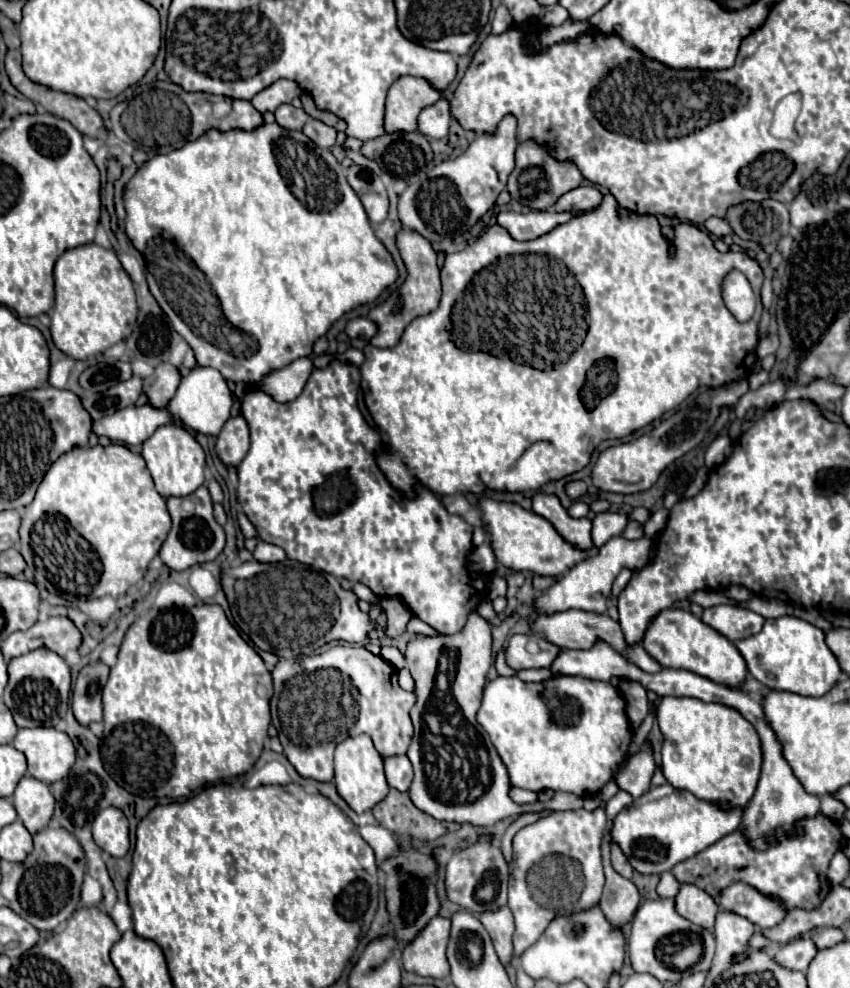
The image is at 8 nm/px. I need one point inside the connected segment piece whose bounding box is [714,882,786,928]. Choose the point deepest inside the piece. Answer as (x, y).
(740, 898)

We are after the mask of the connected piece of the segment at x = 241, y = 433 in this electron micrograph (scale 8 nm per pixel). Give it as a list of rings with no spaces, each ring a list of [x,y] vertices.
[[[242,414],[228,418],[216,438],[216,452],[226,466],[238,466],[250,448],[248,422]]]

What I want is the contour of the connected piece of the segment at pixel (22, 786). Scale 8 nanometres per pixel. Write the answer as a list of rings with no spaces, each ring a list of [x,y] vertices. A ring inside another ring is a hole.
[[[24,776],[14,790],[14,808],[30,834],[44,830],[54,814],[54,796],[48,784]]]

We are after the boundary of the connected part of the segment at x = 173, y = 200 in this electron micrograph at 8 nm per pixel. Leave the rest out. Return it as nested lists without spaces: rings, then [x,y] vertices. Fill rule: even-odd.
[[[276,122],[274,124],[262,124],[254,130],[232,128],[228,132],[222,132],[222,130],[212,128],[212,130],[204,132],[198,140],[186,142],[178,150],[152,156],[128,180],[126,190],[124,190],[124,208],[126,208],[126,220],[124,220],[126,222],[126,234],[132,240],[132,244],[140,250],[140,254],[144,256],[144,260],[148,264],[146,266],[146,278],[148,278],[148,286],[150,286],[152,296],[156,298],[160,308],[170,318],[174,330],[182,338],[186,338],[186,342],[192,346],[198,364],[220,370],[220,374],[226,380],[232,380],[232,382],[256,384],[264,376],[268,376],[270,372],[284,368],[284,366],[288,366],[290,362],[294,362],[302,356],[310,356],[314,340],[324,336],[328,332],[328,328],[344,312],[350,312],[352,308],[356,308],[360,304],[374,302],[380,296],[380,292],[386,286],[390,286],[392,282],[396,282],[396,278],[398,278],[392,256],[388,254],[384,244],[374,236],[372,224],[366,216],[366,210],[364,210],[360,198],[356,196],[356,192],[346,182],[346,176],[342,172],[340,162],[328,150],[318,148],[302,132],[280,128]],[[192,332],[196,336],[204,338],[206,342],[192,342]],[[246,332],[252,334],[258,340],[258,350],[256,350],[256,354],[252,354],[252,358],[248,358],[248,334]]]

